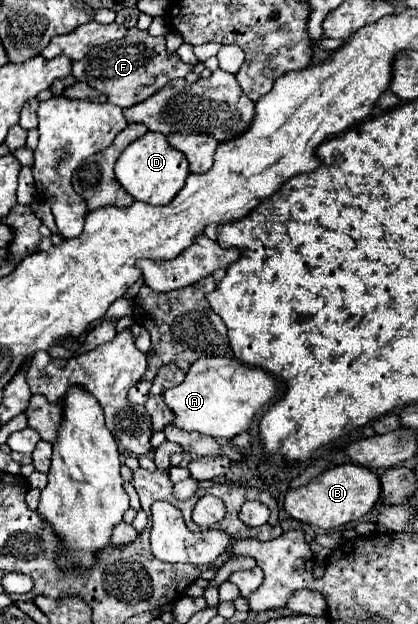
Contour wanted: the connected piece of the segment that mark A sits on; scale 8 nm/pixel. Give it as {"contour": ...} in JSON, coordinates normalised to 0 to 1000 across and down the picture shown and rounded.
{"contour":[[[486,571],[452,590],[428,619],[390,628],[390,641],[414,657],[423,686],[548,705],[596,686],[605,667],[653,638],[658,625],[658,609],[634,593],[581,587],[538,571]]]}

